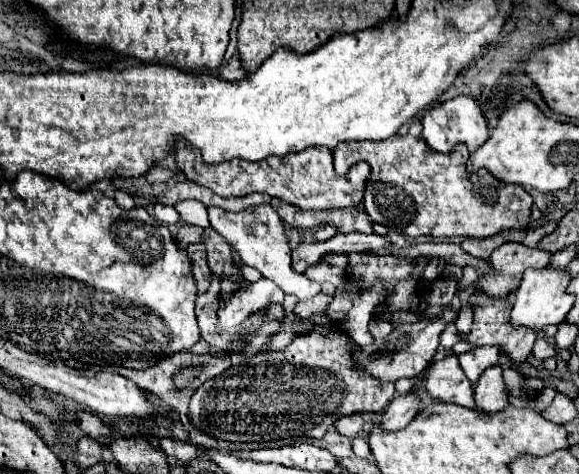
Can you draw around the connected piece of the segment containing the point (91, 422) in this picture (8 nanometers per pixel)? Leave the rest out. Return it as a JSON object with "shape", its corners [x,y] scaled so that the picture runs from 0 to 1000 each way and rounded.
{"shape":[[[142,873],[138,878],[138,899],[145,911],[159,916],[159,920],[173,920],[173,916],[183,916],[190,911],[187,899],[180,899],[166,878],[155,878],[155,873]]]}

